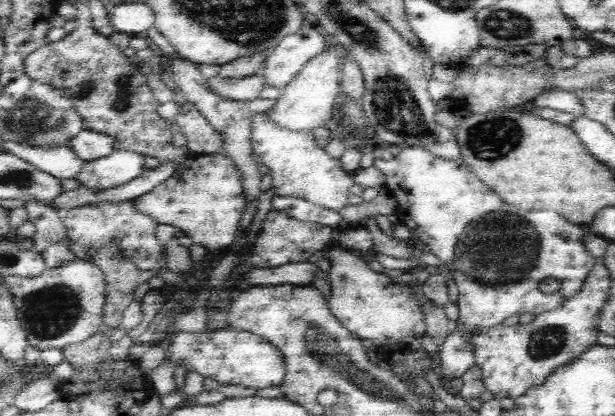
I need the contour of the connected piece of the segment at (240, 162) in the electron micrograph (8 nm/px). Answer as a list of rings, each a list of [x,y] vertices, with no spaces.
[[[171,57],[169,62],[172,63],[173,77],[176,84],[181,88],[181,95],[185,99],[186,105],[195,106],[196,110],[207,120],[207,123],[221,136],[222,144],[217,152],[232,161],[233,167],[239,174],[244,197],[244,209],[253,207],[255,199],[262,193],[261,188],[259,188],[261,174],[259,174],[259,165],[251,143],[253,119],[257,113],[266,112],[274,104],[274,100],[264,100],[259,97],[253,101],[235,101],[221,97],[221,95],[213,92],[209,86],[209,80],[197,70],[197,64],[187,60],[183,62],[183,60],[174,59],[174,57]]]

